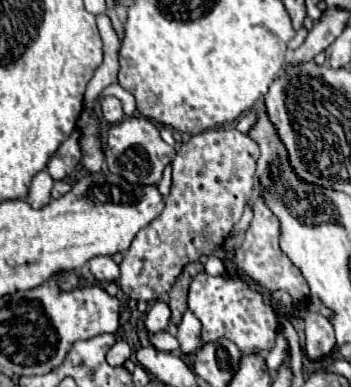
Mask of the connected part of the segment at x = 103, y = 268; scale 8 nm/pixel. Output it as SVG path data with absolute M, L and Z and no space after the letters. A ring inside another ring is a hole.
M94 256L88 260L88 270L100 282L116 282L118 280L118 264L110 256Z

